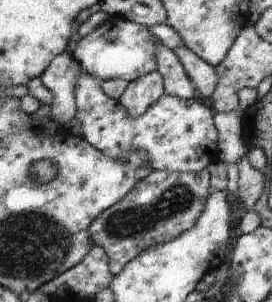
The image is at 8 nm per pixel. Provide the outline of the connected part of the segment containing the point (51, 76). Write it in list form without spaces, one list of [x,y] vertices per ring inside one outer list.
[[[63,53],[39,77],[43,86],[52,94],[51,119],[63,127],[77,116],[75,83],[83,76],[83,69],[72,54]]]

